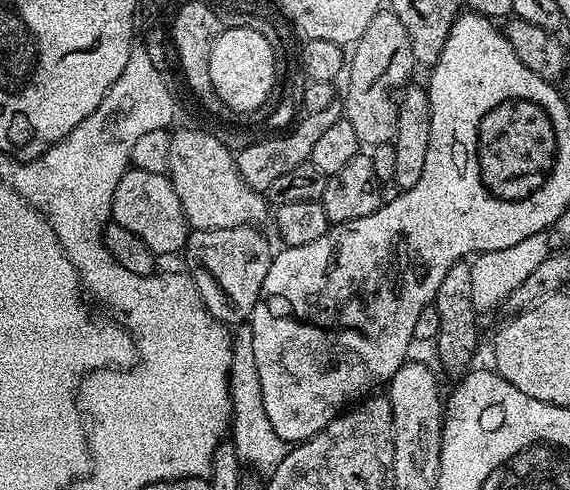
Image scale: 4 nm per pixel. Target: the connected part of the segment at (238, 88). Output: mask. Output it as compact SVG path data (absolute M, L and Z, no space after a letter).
M237 23L237 26L226 27L215 39L215 47L211 47L211 83L215 87L217 97L236 113L253 113L256 109L263 107L271 95L273 84L276 83L276 51L263 39L261 29L252 24Z

